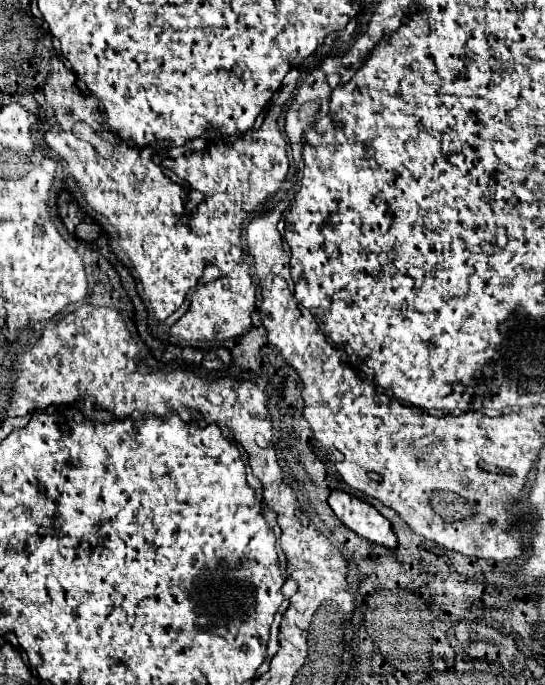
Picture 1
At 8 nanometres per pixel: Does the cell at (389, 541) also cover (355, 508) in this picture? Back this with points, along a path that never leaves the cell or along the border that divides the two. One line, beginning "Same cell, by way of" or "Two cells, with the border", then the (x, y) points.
Same cell, by way of (369, 531)

